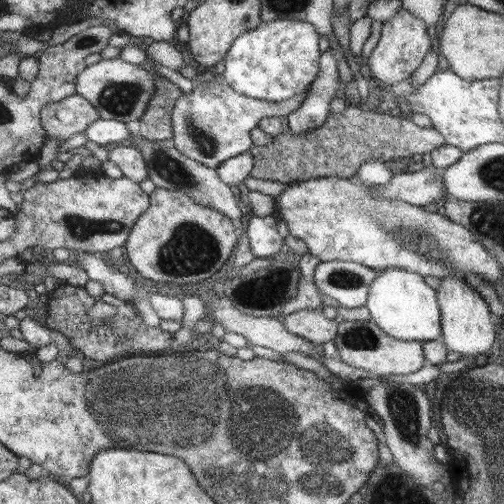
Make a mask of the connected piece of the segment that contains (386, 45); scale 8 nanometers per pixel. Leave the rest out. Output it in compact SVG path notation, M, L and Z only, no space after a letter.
M404 8L389 20L381 22L381 32L375 48L373 48L365 63L369 66L369 72L377 80L386 85L396 85L414 75L414 72L422 64L423 56L427 54L431 40L427 38L426 23L411 15Z

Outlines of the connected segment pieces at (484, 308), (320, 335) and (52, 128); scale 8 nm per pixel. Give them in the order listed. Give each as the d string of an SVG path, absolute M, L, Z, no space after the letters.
M448 274L438 279L436 285L438 303L442 311L442 333L445 348L449 352L457 352L462 357L475 357L477 354L487 352L495 342L495 329L491 324L492 314L487 304L473 290L463 283L462 276Z
M310 308L284 315L281 321L291 334L321 345L335 336L339 324L337 317L327 319L321 311Z
M70 94L63 100L47 103L39 113L46 139L67 141L77 132L84 132L98 118L98 111L79 94Z

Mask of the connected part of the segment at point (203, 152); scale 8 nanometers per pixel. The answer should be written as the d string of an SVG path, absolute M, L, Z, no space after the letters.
M201 74L200 81L193 83L193 91L183 93L182 96L176 100L174 108L172 108L172 126L173 126L173 148L182 156L196 160L202 165L209 168L216 169L223 161L228 158L237 156L243 152L249 151L253 146L253 141L250 139L250 131L254 130L258 120L269 117L286 117L290 112L301 105L306 92L302 90L301 93L296 94L295 97L281 102L267 102L265 100L257 100L256 98L249 98L247 95L239 94L230 86L220 86L210 80L208 75Z

